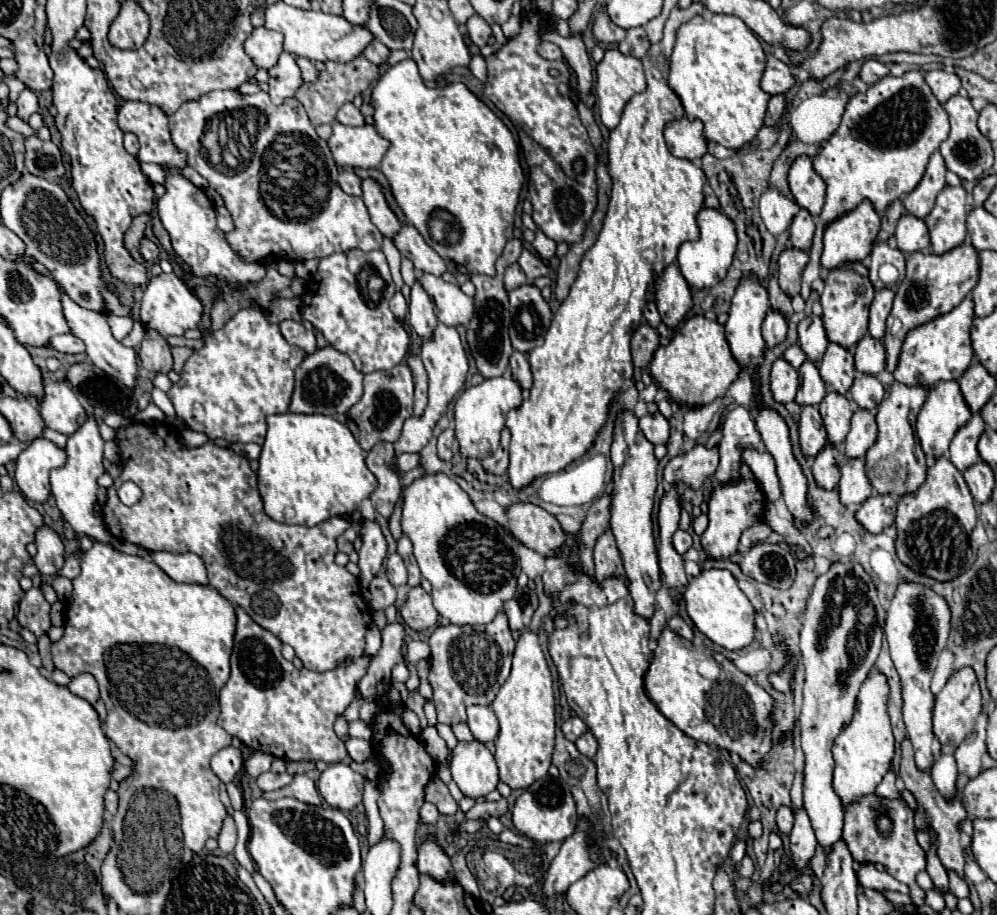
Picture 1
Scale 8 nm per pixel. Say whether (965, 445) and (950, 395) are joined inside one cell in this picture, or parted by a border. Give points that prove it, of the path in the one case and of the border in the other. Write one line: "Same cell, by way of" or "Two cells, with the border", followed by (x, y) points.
Two cells, with the border (948, 455), (950, 441), (952, 441), (954, 435), (962, 427), (964, 427), (966, 423), (968, 423), (968, 421), (972, 418), (973, 414)

